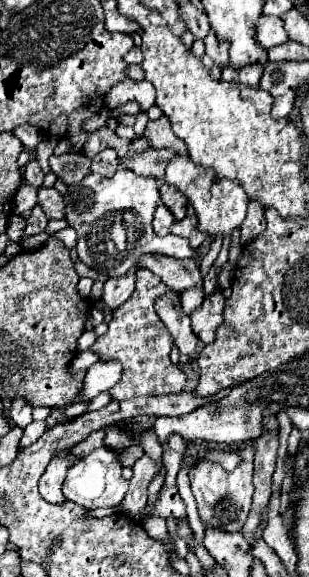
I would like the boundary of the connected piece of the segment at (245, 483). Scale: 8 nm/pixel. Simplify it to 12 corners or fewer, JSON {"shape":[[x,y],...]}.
{"shape":[[254,443],[226,473],[198,461],[192,493],[204,527],[240,531],[252,499]]}

